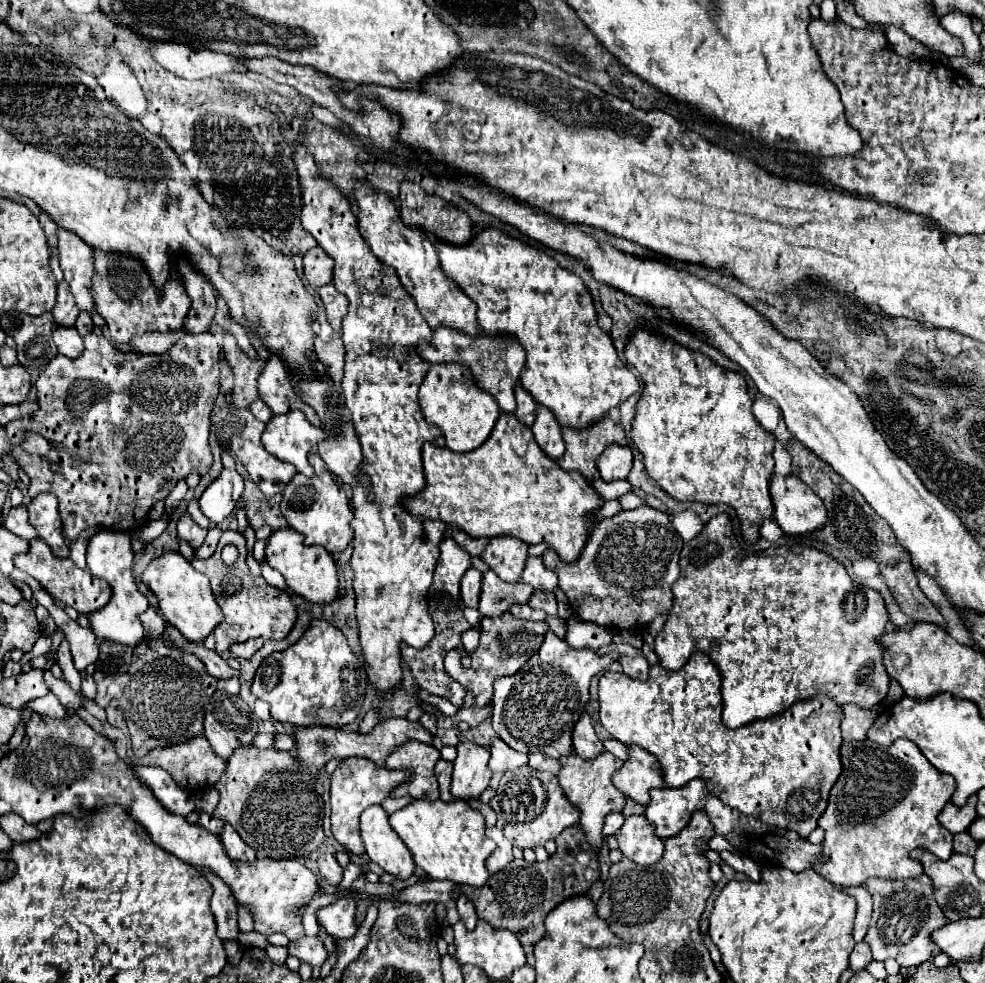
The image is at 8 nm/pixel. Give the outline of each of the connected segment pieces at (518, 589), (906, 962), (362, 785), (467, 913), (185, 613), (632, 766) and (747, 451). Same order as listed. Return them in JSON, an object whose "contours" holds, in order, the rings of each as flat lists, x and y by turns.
{"contours":[[[488,571,482,579,482,595,478,611,484,617,498,617,506,613,514,603,528,603,534,589,524,581,506,583,496,573]],[[926,875,916,879,868,879,864,887,872,893,874,899,874,911,872,921,868,927,868,933,864,941,872,949,872,957,876,961,884,961,888,957,896,959,902,967,916,967,924,961,932,961,940,947,932,943,930,935,944,927,948,921,934,901,932,895,932,879]],[[348,757,344,759,336,771,332,773,332,833,336,841,352,855,364,855,364,843,360,841,360,831,358,831,358,819,362,811,370,805,382,803,390,795,390,791,404,781,410,781,412,773,404,771,388,771,386,767,378,767,376,763,362,759,362,757]],[[460,895,456,903,458,903,458,915,460,915,460,919,464,921,466,929,468,929,468,931,472,931,472,929,476,927,476,923,478,923,478,915,476,915,476,911,474,911,472,901,470,901,468,897]],[[168,551,160,557,156,557,146,571,142,573,142,581,152,589,152,593,158,599,160,613,164,619,174,625,186,639,192,641,202,641,206,639,214,627,222,621,222,609,214,599,214,593,210,589,208,577,198,573,188,559,184,559,176,551]],[[636,745,628,747,628,755,630,759,620,767,620,771,616,771,614,783,636,803,648,805,650,791,664,787,660,763,652,753,648,753,646,749,638,749]],[[636,329,632,333,632,339,626,345,626,361,636,367,644,383,636,415,632,419,630,441,644,455,648,475,678,501,702,501,706,505,726,503,734,507,742,523,744,539,754,543,760,537,760,523,774,513,768,481,774,469,772,449,776,439,756,421,744,377,650,329]]]}

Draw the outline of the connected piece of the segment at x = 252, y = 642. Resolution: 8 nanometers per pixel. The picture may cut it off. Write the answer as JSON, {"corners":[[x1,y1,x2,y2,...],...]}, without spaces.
{"corners":[[248,639,244,643,234,643,230,647,230,655,238,659,250,659,262,647,262,643,264,643,262,639]]}

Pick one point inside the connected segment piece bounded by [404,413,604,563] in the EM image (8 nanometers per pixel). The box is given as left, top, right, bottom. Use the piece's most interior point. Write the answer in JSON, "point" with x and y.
{"point":[507,487]}

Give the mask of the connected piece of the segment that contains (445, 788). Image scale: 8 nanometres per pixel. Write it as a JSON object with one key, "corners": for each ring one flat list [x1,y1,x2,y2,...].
{"corners":[[440,759,436,763,436,779,440,783,440,799,442,801,454,801,454,797,450,795,450,775,452,775,452,763]]}

